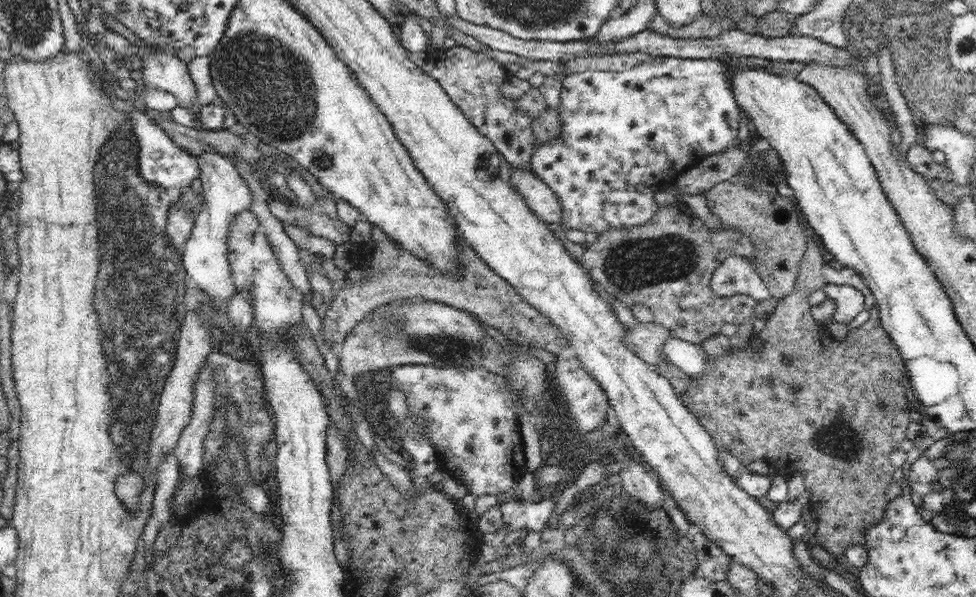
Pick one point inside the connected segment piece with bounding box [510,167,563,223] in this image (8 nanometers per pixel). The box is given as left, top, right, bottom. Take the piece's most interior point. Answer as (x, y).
(541, 199)

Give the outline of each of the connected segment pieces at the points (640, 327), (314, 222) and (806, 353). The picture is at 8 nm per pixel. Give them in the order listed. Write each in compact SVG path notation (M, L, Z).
M639 322L633 328L627 328L625 346L632 349L644 363L656 366L662 360L668 360L664 350L668 338L671 338L671 332L661 325Z
M334 196L314 200L310 208L286 203L278 197L269 202L271 213L282 222L303 228L314 236L328 238L335 245L350 241L350 227L337 215L337 201Z
M806 220L802 222L802 226L807 247L796 284L792 293L786 296L786 301L779 302L768 314L762 332L752 336L752 340L756 340L756 346L752 348L750 344L744 351L728 350L716 360L710 360L710 364L707 360L709 356L706 355L704 375L690 377L688 390L684 394L678 394L678 397L711 435L720 460L724 456L723 452L728 451L736 455L744 466L748 466L753 460L763 459L777 474L784 476L787 484L788 478L792 478L794 474L805 478L806 490L810 492L808 506L816 513L818 520L813 540L834 556L842 570L849 570L844 552L852 544L864 545L866 528L884 518L888 506L884 492L886 486L893 482L895 470L888 457L892 452L900 450L900 443L906 439L912 408L906 399L902 383L877 383L876 376L882 376L876 374L876 366L878 371L882 368L894 370L894 366L898 368L898 362L903 360L894 341L882 327L878 306L870 309L870 319L863 326L847 332L844 341L834 338L830 329L816 324L812 319L810 294L823 288L826 280L822 275L822 254L812 237L815 230Z

